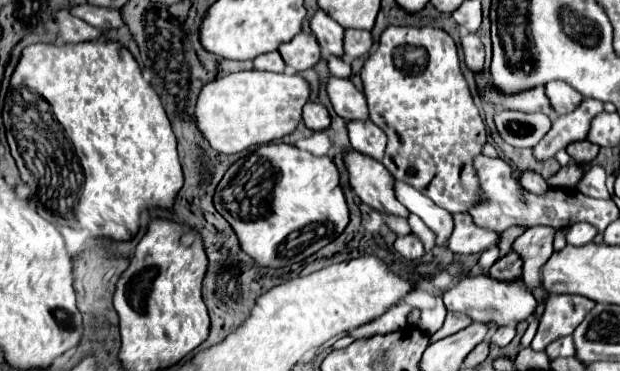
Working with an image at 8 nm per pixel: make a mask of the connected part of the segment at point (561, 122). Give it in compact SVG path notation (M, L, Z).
M585 97L581 105L567 115L559 115L547 135L533 147L535 161L547 161L555 157L557 151L565 149L573 141L581 141L587 137L587 129L597 113L603 111L603 101Z

